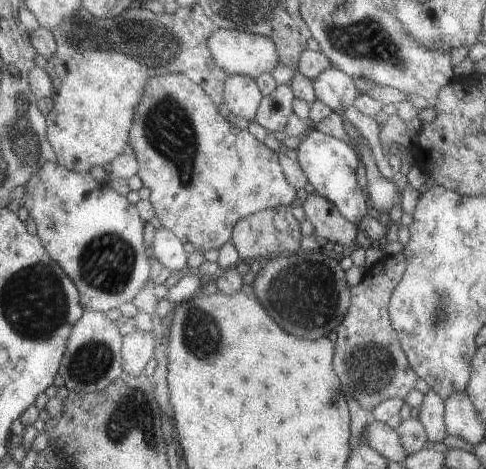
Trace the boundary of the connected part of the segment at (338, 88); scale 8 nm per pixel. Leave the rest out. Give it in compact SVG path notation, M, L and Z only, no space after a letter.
M338 68L325 70L316 80L315 87L318 100L335 112L345 112L358 100L356 78Z

